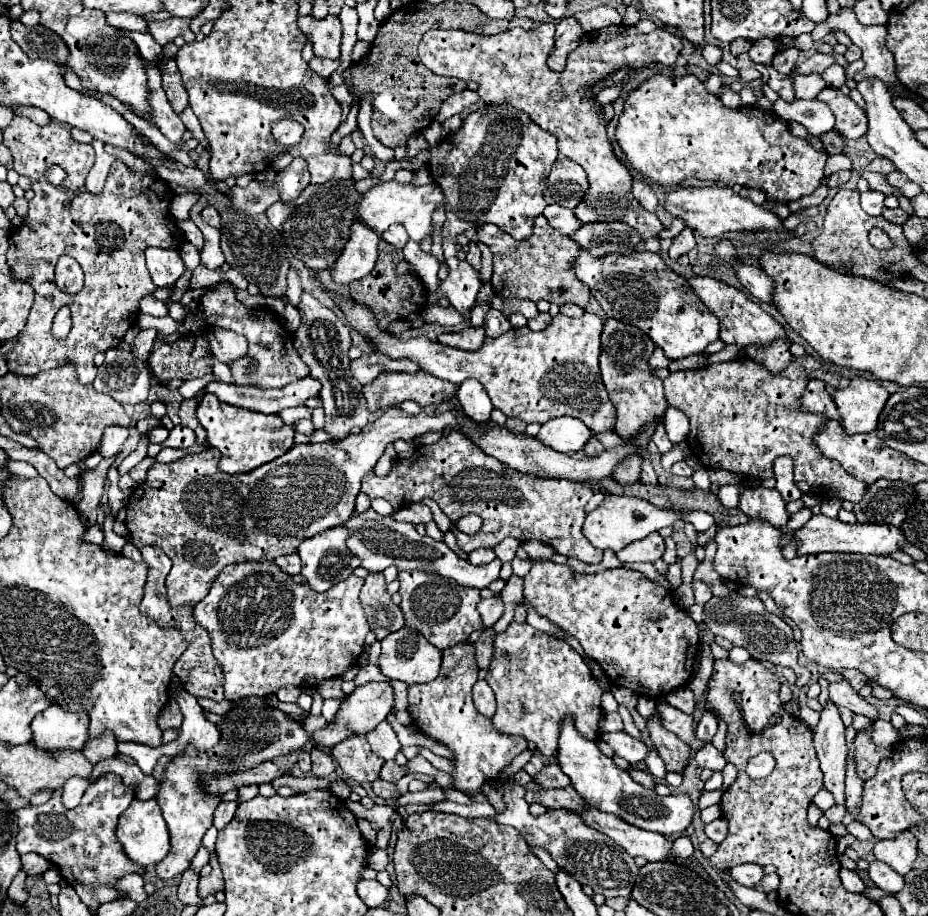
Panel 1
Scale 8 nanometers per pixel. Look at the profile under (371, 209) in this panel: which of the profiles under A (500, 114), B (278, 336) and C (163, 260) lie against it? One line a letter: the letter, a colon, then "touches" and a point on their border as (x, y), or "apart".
A: touches (442, 191)
B: apart
C: apart

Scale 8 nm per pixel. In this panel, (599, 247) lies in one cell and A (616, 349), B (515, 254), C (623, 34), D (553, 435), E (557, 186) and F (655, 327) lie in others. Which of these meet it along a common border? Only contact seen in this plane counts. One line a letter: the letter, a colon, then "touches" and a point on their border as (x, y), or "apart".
A: apart
B: touches (574, 240)
C: touches (617, 220)
D: apart
E: apart
F: touches (603, 255)

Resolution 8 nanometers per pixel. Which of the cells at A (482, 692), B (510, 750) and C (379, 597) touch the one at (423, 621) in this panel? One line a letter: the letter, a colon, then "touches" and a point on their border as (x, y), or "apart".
A: apart
B: touches (454, 644)
C: touches (402, 614)

